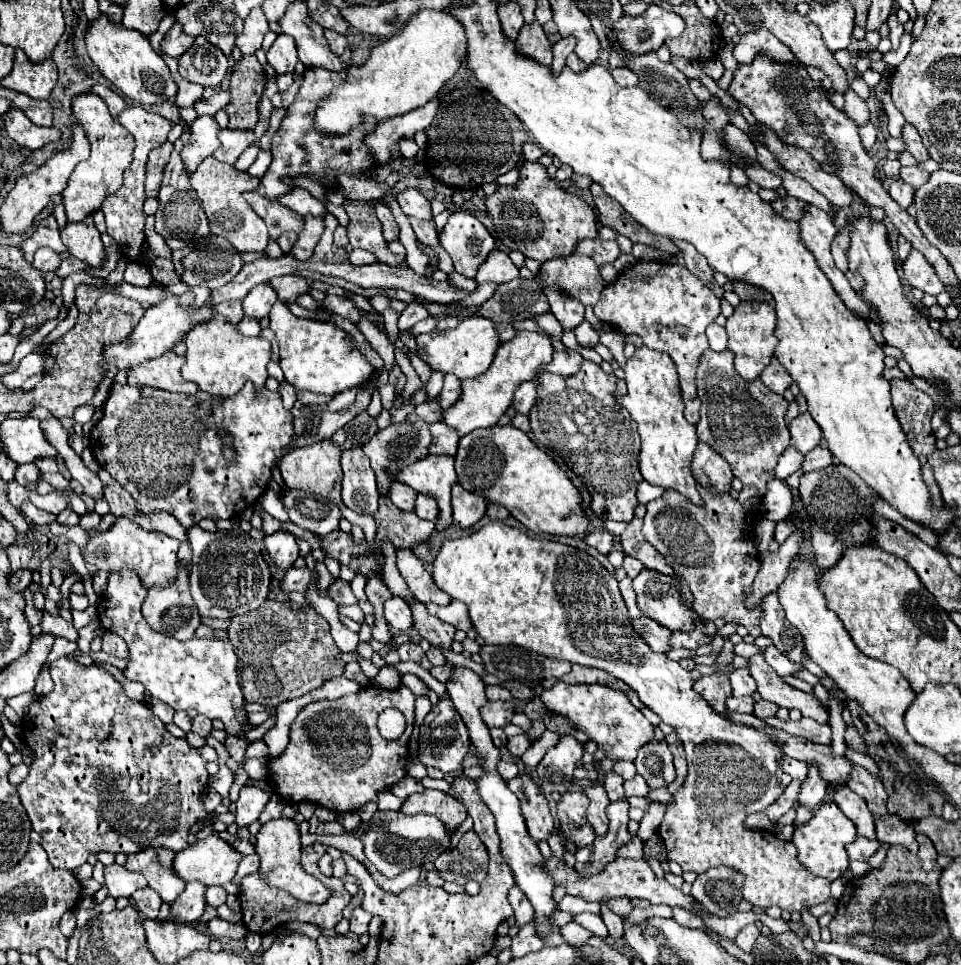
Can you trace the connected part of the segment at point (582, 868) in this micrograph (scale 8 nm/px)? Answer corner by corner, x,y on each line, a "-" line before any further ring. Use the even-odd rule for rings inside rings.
620,800
618,804
610,804
606,810
610,820
608,834
602,836
602,840
596,838
594,844
588,844
576,852
576,872
582,878
602,872
610,862
616,860
618,848
630,844
632,840
630,832
626,830
626,824
630,820
628,802

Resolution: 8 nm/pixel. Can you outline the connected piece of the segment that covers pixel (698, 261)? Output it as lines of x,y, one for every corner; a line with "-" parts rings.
682,248
682,258
684,258
686,268
688,268
696,278
700,278
710,290
714,290
714,294
716,294
718,298
724,298
724,292
720,290
720,286
716,284
716,280
714,280
714,276
712,276
712,268
710,268
708,260
706,260
702,254
698,254
696,248

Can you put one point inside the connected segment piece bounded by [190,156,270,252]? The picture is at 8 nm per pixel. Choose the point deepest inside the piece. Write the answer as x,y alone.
219,186

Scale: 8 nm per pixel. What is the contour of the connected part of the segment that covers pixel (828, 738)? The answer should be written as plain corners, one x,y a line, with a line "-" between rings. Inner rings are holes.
769,717
767,719
762,719
768,724
774,724
776,728
782,728
790,734
796,734
796,736
804,736
812,742
818,742
818,744
830,744
832,742
832,730
828,724
820,724
812,718
802,718
800,722
780,722
780,719
777,717

